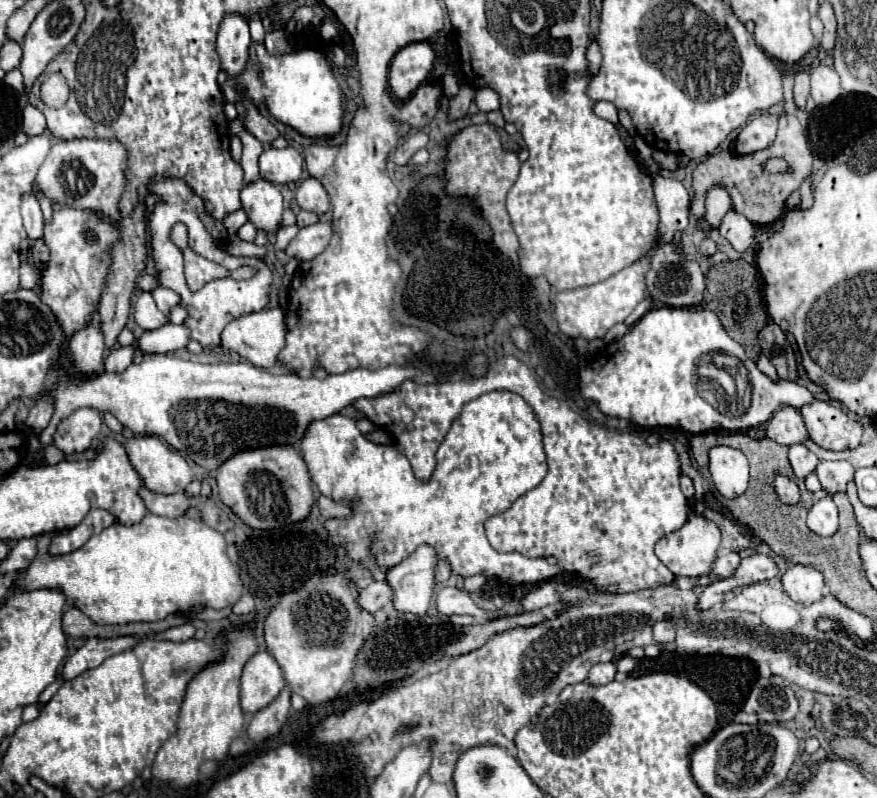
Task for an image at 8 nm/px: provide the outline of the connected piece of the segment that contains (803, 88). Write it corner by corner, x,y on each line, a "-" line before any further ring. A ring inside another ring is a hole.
809,72
795,74
795,86
793,86
793,102
799,110
805,110
805,102
809,98

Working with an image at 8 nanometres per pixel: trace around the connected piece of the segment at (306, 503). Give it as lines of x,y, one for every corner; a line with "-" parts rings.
261,448
255,452
241,452
223,464
217,470
217,488
219,498
225,506
229,506
249,528
255,530
281,530
289,524
301,522
309,516
313,506
313,490
307,466
299,454
299,448

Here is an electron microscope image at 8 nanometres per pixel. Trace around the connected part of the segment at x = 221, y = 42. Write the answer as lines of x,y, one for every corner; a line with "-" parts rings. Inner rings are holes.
237,14
225,16
217,34
217,54
227,76
237,78
239,74
243,74
249,60
249,46
251,36
247,20

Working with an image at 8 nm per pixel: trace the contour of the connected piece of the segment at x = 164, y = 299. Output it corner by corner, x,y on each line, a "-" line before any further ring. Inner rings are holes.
159,286
157,290
153,290
153,298
155,298
159,310
161,310
165,316
169,316
169,310
175,308
175,306
179,306
179,302
181,302
181,296
179,296
175,290
161,288
161,286

